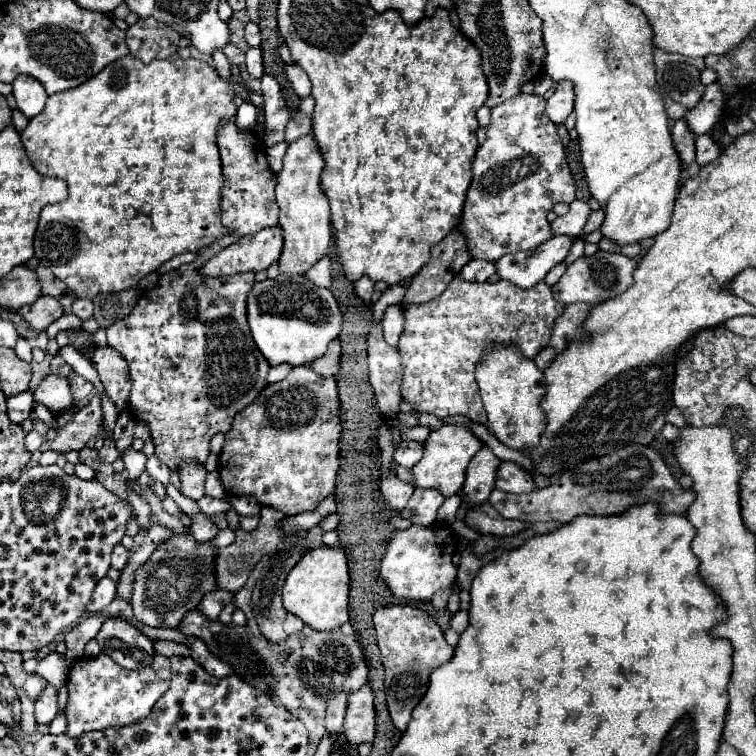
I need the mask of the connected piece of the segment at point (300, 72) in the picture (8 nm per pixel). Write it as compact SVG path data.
M289 64L285 68L285 72L287 72L287 78L289 78L289 82L291 82L291 86L299 98L311 94L311 80L303 68L299 68L297 64Z

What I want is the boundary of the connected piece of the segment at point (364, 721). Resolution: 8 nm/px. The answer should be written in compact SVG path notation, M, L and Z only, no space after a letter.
M365 684L357 692L349 694L343 730L345 730L347 740L355 746L363 744L363 742L373 742L377 726L375 726L373 692L371 692L369 684Z

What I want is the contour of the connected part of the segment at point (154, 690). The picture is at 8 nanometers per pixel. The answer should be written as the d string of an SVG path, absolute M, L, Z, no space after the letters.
M107 654L97 658L81 658L73 664L67 680L69 700L67 700L67 734L79 736L93 730L105 730L111 726L127 726L145 718L155 702L167 692L171 682L169 660L161 654L155 654L151 666L143 670L127 670L115 664Z

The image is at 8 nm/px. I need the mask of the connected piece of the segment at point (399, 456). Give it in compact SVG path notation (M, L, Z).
M401 442L395 450L393 460L403 468L413 468L423 456L423 444L419 442Z

